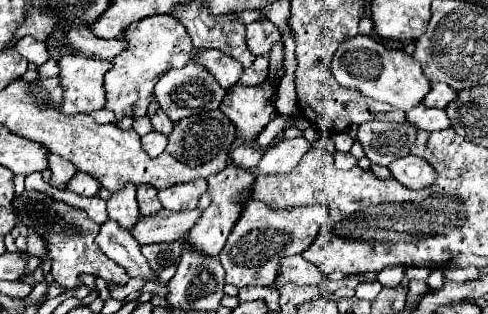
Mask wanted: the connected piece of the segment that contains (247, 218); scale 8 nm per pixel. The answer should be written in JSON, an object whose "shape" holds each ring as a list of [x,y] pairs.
{"shape":[[[248,199],[244,203],[236,225],[230,231],[230,237],[220,251],[220,263],[226,271],[226,283],[236,287],[244,285],[262,285],[268,287],[278,271],[280,259],[284,255],[302,253],[318,235],[320,227],[326,223],[328,207],[326,205],[312,205],[312,207],[294,207],[290,211],[272,211],[268,205]]]}

